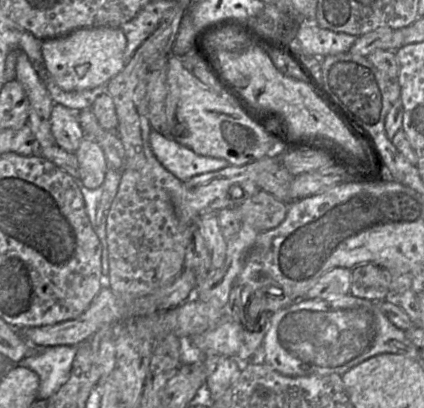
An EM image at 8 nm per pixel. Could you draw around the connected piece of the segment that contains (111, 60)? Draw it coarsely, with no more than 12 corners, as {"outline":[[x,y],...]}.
{"outline":[[120,27],[42,40],[66,91],[107,86],[127,63]]}

